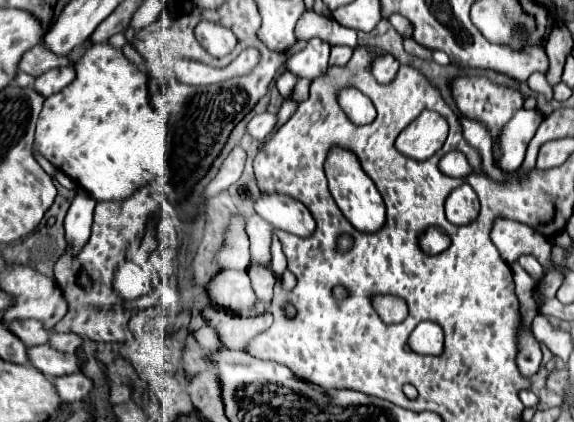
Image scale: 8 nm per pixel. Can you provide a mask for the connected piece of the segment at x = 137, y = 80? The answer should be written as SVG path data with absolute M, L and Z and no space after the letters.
M111 44L91 46L75 64L75 72L75 80L65 90L45 98L35 130L37 150L95 200L125 200L139 188L165 176L167 130L165 120L149 102L147 76Z

